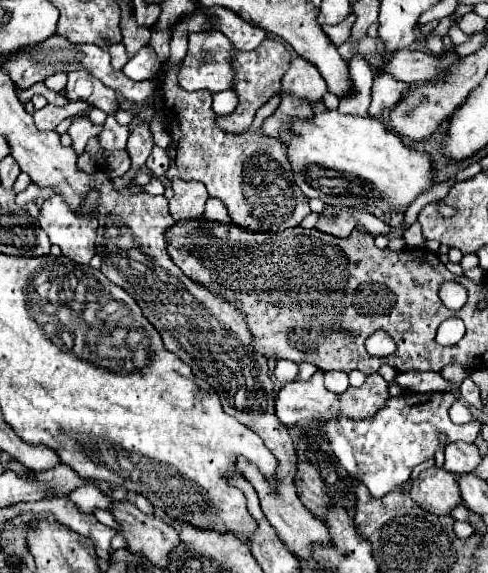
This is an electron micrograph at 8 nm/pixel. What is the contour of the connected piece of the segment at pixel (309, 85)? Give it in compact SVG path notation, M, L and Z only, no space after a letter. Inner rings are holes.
M294 58L290 62L290 68L282 78L282 90L306 98L310 104L320 102L322 94L328 92L326 82L316 72L316 68L302 58Z

